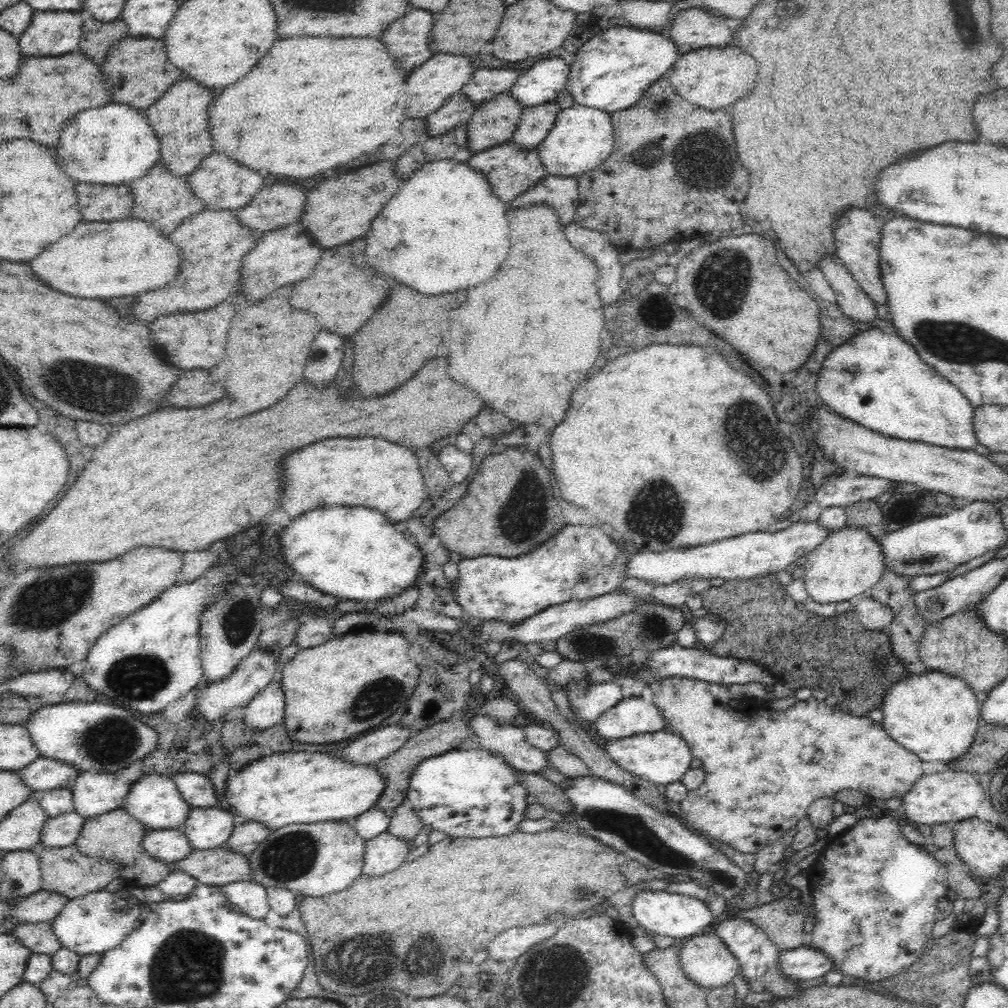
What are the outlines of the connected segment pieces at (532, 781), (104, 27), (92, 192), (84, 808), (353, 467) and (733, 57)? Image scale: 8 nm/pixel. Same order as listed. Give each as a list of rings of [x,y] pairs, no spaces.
[[[515,770],[517,782],[526,789],[526,794],[535,796],[536,803],[542,804],[549,814],[556,812],[570,812],[572,807],[568,805],[566,795],[556,784],[541,778],[534,773],[524,773],[521,770]]]
[[[82,9],[79,13],[83,20],[80,50],[90,56],[92,62],[102,64],[106,58],[106,50],[129,36],[128,27],[121,18],[106,23],[96,20],[89,10]]]
[[[128,183],[76,184],[80,212],[88,222],[129,218],[134,206],[134,195]]]
[[[80,772],[76,783],[73,785],[72,806],[78,815],[89,819],[101,814],[116,810],[121,807],[126,794],[130,791],[131,784],[125,780],[117,779],[112,773],[97,774],[97,772]]]
[[[338,438],[338,440],[322,440],[312,446],[302,448],[300,452],[292,452],[282,462],[284,472],[284,490],[280,495],[278,508],[288,513],[290,519],[308,512],[312,508],[324,506],[362,506],[381,512],[392,524],[415,519],[415,512],[422,501],[427,498],[418,458],[398,444],[376,440],[376,438]]]
[[[706,47],[681,54],[666,77],[678,96],[690,104],[708,109],[730,108],[737,100],[747,97],[754,88],[758,65],[740,47]]]

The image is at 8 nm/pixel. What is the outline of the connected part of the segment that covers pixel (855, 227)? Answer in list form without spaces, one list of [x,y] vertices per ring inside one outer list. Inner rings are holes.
[[[862,208],[848,209],[842,213],[834,225],[834,245],[836,256],[850,271],[855,281],[875,305],[887,305],[888,293],[880,274],[880,248],[882,248],[882,226],[870,211]]]

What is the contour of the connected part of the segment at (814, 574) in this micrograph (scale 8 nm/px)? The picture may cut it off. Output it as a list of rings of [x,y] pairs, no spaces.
[[[848,526],[834,531],[815,548],[804,564],[803,581],[809,598],[820,604],[851,602],[855,596],[871,589],[886,570],[880,545],[868,528]]]

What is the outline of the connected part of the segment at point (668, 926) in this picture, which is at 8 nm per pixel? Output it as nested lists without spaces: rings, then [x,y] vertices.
[[[639,891],[632,898],[632,915],[637,925],[646,931],[650,936],[671,936],[672,938],[690,938],[698,934],[700,930],[708,930],[708,926],[714,927],[716,919],[710,913],[710,909],[704,901],[680,895],[680,893],[669,893],[668,891]]]

